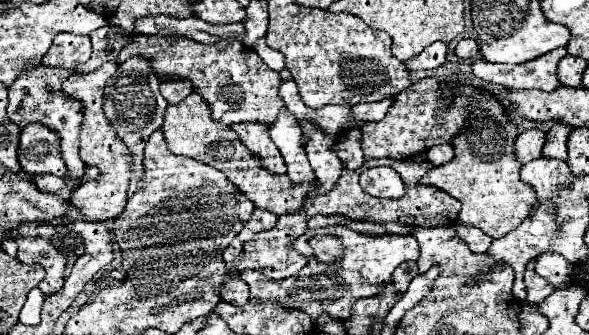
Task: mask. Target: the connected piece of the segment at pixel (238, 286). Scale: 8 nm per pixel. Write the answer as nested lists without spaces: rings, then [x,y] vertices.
[[[232,278],[224,284],[222,292],[220,292],[222,300],[224,302],[230,302],[230,304],[236,304],[236,306],[242,306],[250,300],[250,292],[248,292],[248,284],[244,284],[240,278]]]

